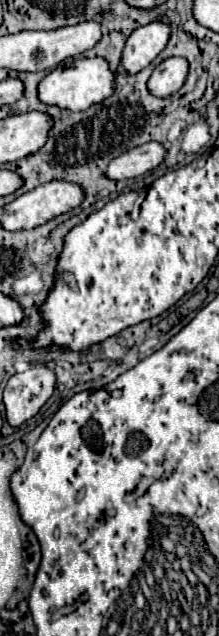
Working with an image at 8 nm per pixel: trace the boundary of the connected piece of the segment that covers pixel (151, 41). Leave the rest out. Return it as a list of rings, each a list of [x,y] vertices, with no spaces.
[[[163,18],[139,26],[129,36],[123,50],[123,68],[131,74],[149,66],[167,46],[171,38],[171,24]]]

